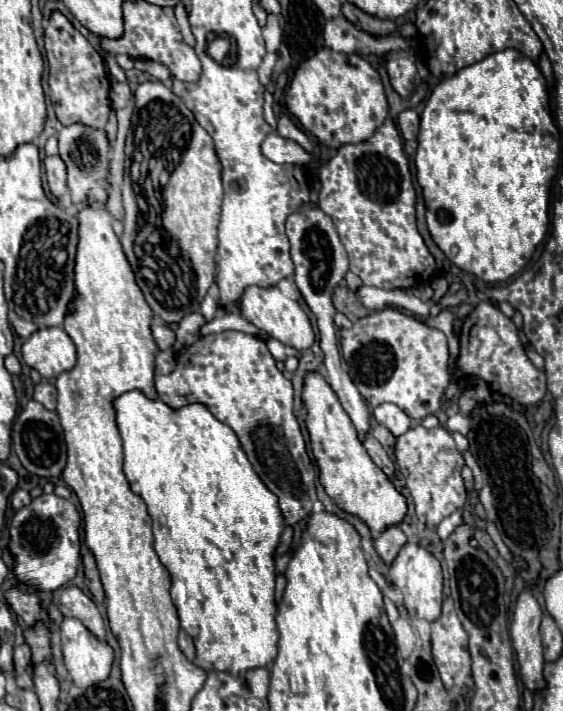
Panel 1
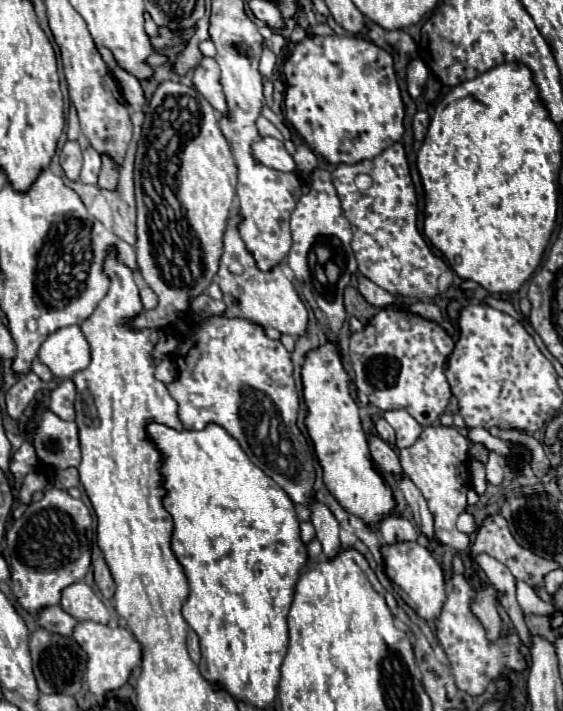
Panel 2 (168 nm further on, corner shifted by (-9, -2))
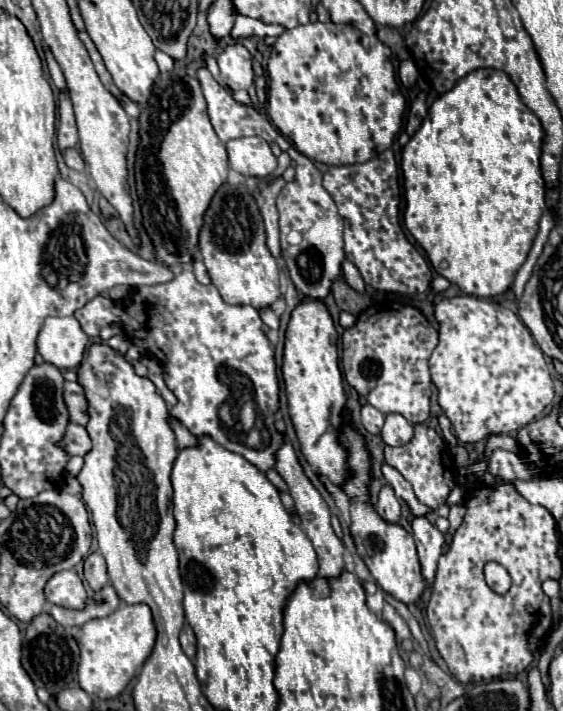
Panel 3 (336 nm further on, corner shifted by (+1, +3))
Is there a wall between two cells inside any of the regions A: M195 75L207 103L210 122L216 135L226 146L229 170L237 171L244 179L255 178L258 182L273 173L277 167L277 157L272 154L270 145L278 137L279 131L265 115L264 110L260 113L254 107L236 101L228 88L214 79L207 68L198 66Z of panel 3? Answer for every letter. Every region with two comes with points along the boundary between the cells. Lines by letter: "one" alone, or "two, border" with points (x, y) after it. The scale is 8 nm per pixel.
A: two, border (225, 144), (231, 138), (255, 135), (263, 138), (269, 145)

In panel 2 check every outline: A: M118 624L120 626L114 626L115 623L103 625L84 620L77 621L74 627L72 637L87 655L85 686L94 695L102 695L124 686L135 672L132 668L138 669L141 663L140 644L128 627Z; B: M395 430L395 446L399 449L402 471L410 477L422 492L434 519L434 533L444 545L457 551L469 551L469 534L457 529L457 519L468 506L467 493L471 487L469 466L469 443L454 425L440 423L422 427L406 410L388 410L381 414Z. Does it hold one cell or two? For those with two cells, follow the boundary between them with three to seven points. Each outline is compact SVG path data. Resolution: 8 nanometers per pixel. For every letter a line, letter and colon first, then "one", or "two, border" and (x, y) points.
A: one
B: two, border (423, 427), (419, 436), (410, 445), (399, 450)

